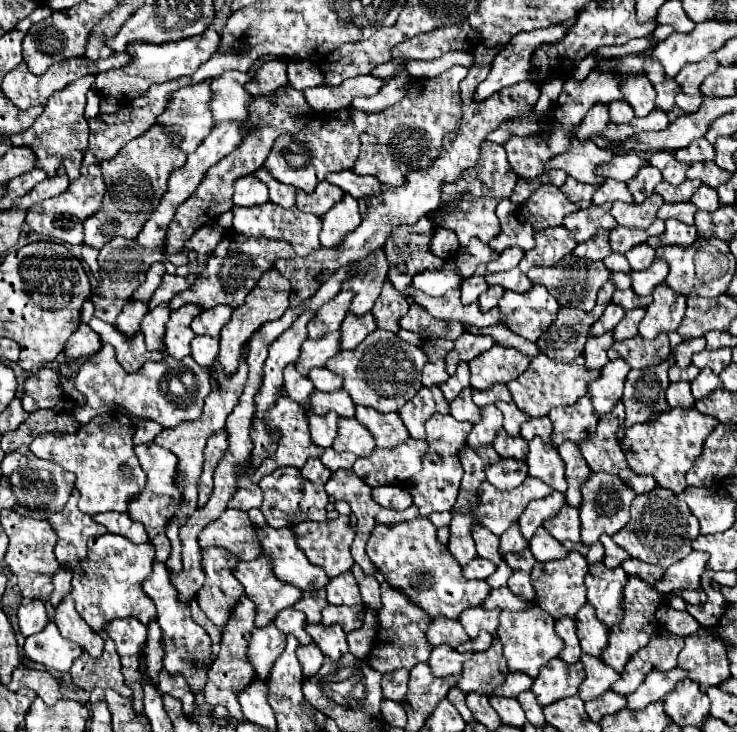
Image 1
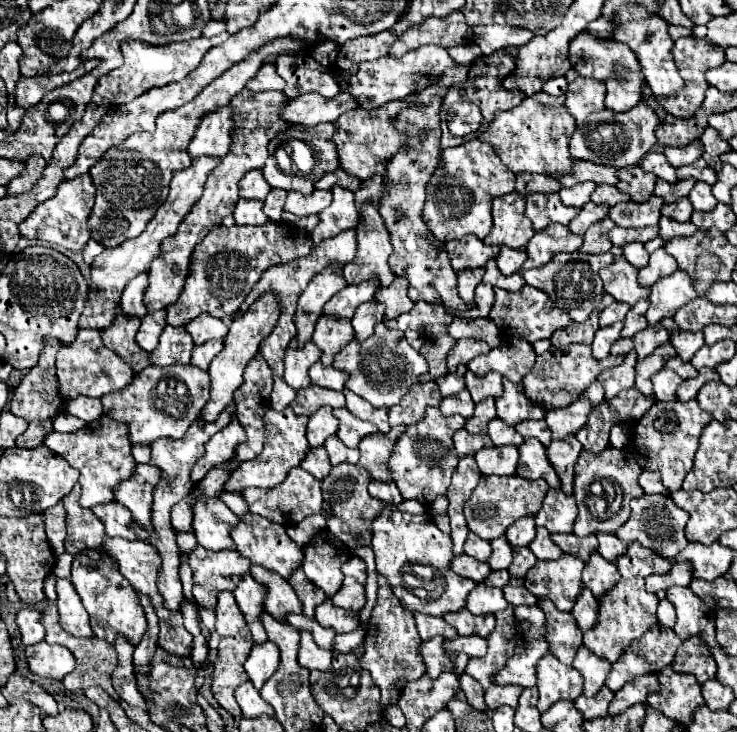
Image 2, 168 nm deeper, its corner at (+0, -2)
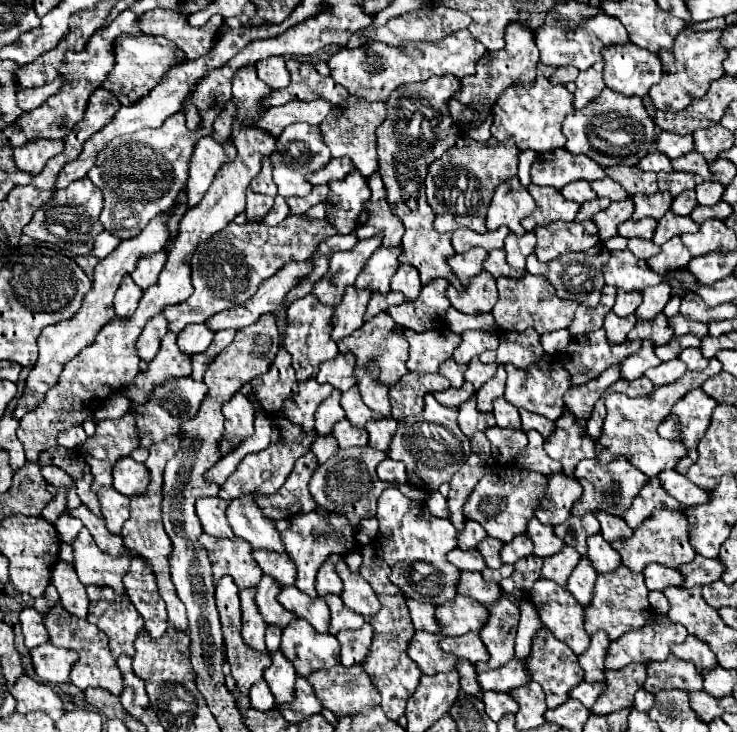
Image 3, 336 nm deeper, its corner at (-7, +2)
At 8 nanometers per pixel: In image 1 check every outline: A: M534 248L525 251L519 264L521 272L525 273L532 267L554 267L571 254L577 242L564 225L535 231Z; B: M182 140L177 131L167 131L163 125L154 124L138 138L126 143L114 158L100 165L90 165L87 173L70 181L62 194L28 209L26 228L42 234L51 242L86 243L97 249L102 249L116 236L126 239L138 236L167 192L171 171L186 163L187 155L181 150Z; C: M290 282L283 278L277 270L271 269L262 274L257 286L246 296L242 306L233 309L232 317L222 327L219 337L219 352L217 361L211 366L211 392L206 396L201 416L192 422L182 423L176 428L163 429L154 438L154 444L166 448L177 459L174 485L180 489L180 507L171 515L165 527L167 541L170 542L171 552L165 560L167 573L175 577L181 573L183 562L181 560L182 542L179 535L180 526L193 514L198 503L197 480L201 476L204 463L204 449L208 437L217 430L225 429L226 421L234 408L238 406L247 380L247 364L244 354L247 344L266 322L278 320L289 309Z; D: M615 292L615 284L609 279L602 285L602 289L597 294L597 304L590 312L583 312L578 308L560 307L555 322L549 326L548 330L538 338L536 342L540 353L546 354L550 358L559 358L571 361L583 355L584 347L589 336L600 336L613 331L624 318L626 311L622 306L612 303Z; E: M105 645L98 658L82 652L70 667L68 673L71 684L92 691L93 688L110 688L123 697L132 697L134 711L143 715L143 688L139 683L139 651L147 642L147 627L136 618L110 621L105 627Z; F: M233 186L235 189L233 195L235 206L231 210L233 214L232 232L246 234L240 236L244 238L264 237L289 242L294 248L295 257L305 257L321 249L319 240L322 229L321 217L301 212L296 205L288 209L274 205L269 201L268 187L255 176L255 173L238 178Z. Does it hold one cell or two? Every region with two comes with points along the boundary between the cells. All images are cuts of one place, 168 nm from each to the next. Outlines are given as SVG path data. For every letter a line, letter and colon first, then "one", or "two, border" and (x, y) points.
A: one
B: two, border (99, 165), (105, 188), (101, 204), (82, 223), (84, 242)
C: two, border (243, 358), (238, 362), (234, 373), (228, 376), (219, 368), (218, 361)
D: two, border (611, 303), (591, 325), (589, 335)
E: two, border (104, 636), (108, 636), (116, 646), (122, 680), (131, 689), (131, 696)
F: two, border (269, 201), (247, 206), (235, 205)

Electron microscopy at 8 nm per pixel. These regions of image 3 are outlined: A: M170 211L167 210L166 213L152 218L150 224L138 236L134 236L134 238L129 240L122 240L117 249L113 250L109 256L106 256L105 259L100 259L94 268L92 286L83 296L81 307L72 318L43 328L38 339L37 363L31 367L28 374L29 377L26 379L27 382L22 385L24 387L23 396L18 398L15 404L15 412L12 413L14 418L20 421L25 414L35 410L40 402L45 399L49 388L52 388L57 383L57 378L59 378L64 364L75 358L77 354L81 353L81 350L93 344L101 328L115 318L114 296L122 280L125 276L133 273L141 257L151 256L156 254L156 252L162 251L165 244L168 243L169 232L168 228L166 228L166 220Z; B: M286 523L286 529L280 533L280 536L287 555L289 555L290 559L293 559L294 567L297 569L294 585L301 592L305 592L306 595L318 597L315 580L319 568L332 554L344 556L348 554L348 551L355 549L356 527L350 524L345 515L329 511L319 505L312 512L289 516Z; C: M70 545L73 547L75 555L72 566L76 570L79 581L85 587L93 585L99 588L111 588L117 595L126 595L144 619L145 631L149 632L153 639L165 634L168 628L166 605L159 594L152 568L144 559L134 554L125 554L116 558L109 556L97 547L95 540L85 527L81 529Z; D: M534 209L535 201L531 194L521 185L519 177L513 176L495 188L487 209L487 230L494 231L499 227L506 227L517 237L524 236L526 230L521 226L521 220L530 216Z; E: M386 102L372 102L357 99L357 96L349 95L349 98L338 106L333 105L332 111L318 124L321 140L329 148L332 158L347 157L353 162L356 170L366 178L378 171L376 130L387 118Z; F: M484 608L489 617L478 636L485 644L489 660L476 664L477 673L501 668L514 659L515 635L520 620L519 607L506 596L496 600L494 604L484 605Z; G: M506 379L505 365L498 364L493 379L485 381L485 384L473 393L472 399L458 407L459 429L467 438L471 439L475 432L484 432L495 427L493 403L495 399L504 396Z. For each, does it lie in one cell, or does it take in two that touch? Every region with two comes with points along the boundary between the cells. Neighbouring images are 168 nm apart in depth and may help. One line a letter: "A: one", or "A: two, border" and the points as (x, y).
A: one
B: one
C: two, border (131, 554), (129, 557), (129, 568), (123, 576), (126, 594)
D: one
E: one
F: one
G: two, border (476, 393), (476, 407), (480, 411), (492, 413)

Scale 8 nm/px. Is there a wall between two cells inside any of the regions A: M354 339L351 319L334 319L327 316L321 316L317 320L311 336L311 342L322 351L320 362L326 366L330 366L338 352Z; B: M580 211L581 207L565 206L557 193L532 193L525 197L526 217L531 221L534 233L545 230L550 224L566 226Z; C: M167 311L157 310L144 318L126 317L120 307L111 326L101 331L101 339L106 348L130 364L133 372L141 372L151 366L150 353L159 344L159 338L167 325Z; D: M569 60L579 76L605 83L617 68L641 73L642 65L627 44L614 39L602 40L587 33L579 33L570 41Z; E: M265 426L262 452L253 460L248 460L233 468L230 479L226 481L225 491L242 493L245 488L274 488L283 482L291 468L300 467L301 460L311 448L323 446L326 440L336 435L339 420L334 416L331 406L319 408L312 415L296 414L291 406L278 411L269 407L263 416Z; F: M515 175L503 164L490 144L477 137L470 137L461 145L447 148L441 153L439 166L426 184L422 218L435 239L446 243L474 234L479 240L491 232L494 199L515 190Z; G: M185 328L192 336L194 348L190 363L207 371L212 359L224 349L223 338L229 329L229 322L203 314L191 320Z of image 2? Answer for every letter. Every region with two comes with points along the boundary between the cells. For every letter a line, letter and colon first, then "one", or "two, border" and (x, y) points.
A: one
B: one
C: two, border (141, 319), (134, 339), (144, 349), (151, 352)
D: one
E: two, border (309, 415), (305, 435), (311, 447)
F: one
G: two, border (222, 339), (212, 338), (195, 345)

